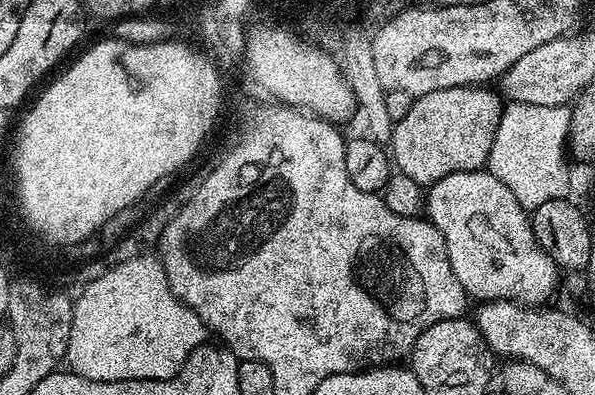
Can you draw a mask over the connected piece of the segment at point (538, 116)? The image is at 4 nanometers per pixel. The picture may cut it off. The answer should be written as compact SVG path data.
M526 103L504 104L499 121L499 129L495 133L495 141L491 145L487 170L511 193L515 193L515 201L528 212L533 212L539 205L547 201L564 199L569 192L569 167L565 164L567 159L567 140L569 138L569 126L573 108L569 105L527 105Z

